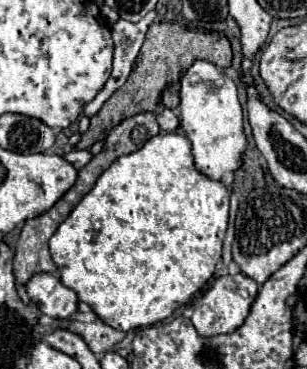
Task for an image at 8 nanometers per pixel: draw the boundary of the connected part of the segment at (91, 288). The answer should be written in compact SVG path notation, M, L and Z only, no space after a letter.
M159 133L151 137L139 151L119 157L117 161L111 163L109 169L103 171L95 187L79 201L79 205L69 213L69 217L53 233L53 237L49 239L49 249L51 249L51 259L57 265L61 283L73 289L79 295L79 299L87 303L95 311L95 315L103 319L107 325L119 331L131 331L131 329L165 321L169 315L173 315L173 311L183 307L193 297L193 293L197 293L209 281L209 277L213 277L215 265L221 259L221 245L227 231L227 221L229 221L229 193L225 185L221 181L211 181L205 175L197 173L193 165L193 155L191 155L191 143L183 133Z

